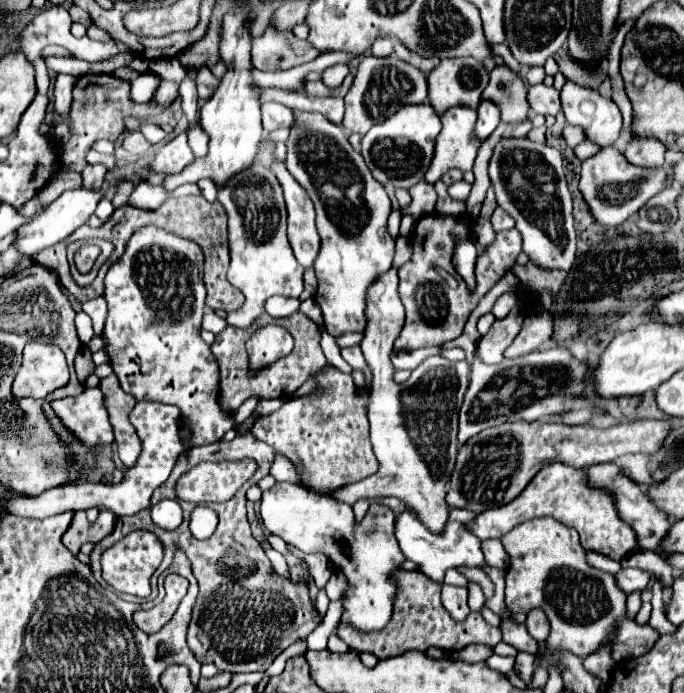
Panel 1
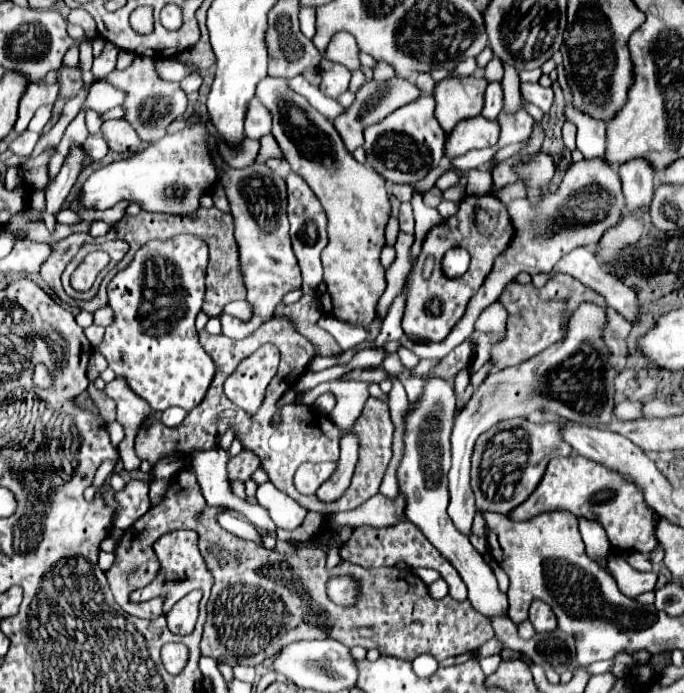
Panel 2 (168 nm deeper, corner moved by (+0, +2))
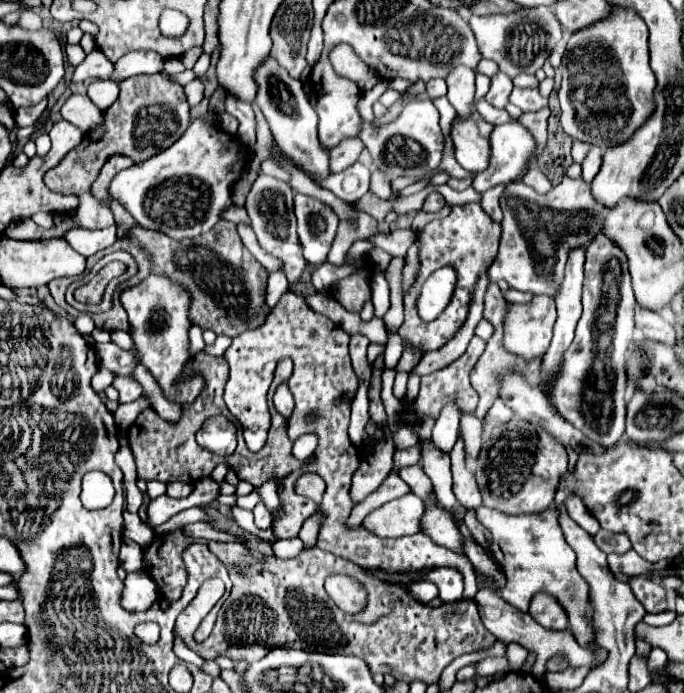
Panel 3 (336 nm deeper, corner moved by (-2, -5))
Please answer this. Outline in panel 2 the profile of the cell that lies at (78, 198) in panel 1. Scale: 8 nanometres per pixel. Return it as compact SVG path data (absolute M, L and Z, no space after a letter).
M199 123L151 143L133 157L113 161L93 171L83 185L81 203L93 209L109 209L117 201L129 201L149 213L193 215L199 209L201 195L209 193L215 183L217 171L205 145L205 127Z

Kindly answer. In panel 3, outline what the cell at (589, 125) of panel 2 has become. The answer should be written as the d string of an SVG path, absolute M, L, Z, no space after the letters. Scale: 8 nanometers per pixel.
M591 146L585 162L583 162L583 180L591 182L593 176L599 172L601 168L601 150L597 146Z

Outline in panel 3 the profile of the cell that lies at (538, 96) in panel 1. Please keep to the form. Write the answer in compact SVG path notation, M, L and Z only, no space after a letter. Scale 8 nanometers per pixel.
M513 88L509 102L519 106L523 112L537 112L545 106L549 106L549 100L539 94L539 90L529 90L529 88Z

